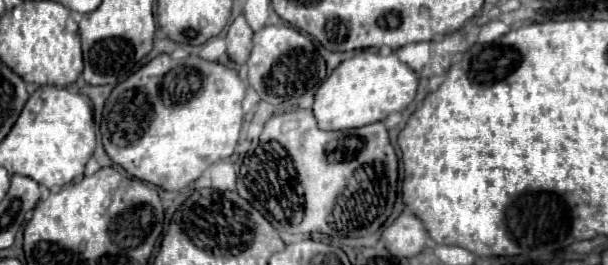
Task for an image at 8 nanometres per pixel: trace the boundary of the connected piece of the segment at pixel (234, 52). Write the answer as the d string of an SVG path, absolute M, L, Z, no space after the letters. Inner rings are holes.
M237 16L227 30L227 36L225 36L227 54L229 54L231 62L235 62L235 64L247 62L251 48L253 48L251 38L253 38L253 30L249 28L249 24L245 22L243 16Z

